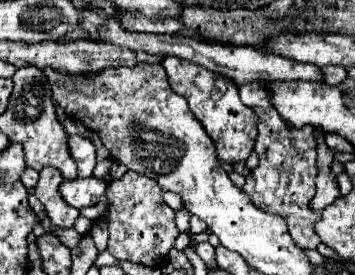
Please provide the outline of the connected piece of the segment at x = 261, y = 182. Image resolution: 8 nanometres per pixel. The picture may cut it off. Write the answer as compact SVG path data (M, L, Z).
M257 82L243 84L239 88L239 94L243 104L249 106L259 118L259 124L257 124L259 136L255 144L259 166L245 176L243 192L251 198L251 202L257 208L283 216L289 226L289 234L299 248L317 248L321 238L315 234L313 226L315 226L315 220L319 218L319 212L309 210L309 202L315 194L315 176L317 176L317 166L315 166L317 140L315 140L313 128L309 126L303 126L301 130L289 128L281 120L277 110L269 104L267 90L263 84L257 84Z

